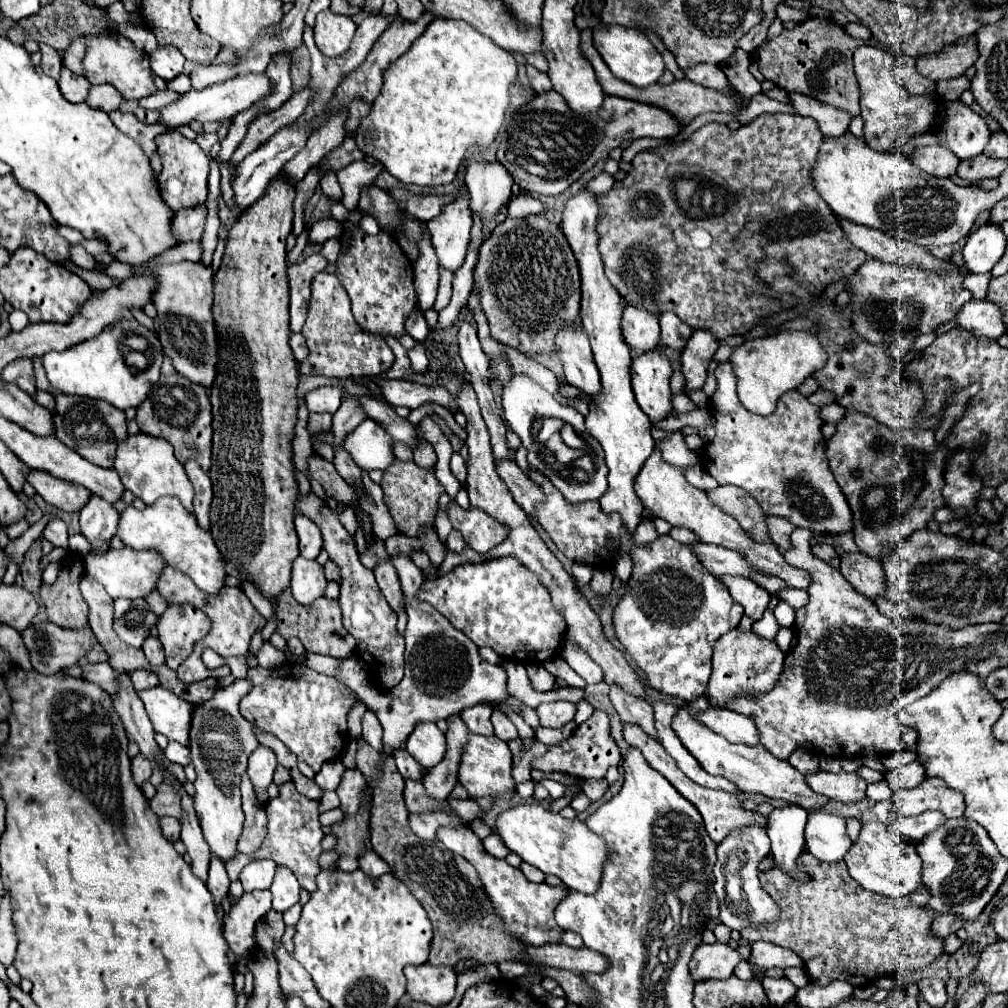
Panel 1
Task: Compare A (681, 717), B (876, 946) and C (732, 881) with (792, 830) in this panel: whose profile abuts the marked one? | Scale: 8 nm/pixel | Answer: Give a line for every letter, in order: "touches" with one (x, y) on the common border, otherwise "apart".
A: touches (798, 805)
B: touches (798, 867)
C: touches (769, 840)

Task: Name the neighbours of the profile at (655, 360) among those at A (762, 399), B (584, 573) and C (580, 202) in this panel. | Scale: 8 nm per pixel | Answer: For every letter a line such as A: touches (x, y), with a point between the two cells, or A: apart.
A: apart
B: apart
C: touches (634, 394)

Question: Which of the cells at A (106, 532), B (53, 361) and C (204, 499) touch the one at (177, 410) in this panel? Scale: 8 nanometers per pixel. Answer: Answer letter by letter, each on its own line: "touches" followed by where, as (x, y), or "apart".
A: apart
B: touches (155, 383)
C: touches (197, 462)

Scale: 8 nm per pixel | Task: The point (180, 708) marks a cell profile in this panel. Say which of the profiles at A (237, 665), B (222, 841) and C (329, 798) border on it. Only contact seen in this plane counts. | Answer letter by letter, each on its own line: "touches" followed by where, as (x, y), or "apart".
A: apart
B: touches (190, 725)
C: apart

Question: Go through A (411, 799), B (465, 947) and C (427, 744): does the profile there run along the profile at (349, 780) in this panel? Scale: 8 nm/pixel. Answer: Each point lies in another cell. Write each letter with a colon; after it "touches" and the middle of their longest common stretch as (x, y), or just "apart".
A: apart
B: touches (363, 776)
C: apart

